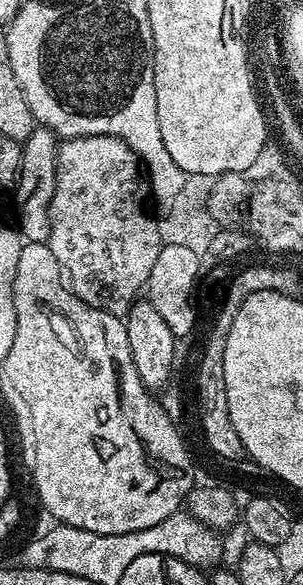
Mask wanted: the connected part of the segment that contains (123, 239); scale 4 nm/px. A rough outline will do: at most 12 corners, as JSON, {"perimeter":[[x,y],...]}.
{"perimeter":[[59,141],[48,245],[122,316],[164,245],[138,155]]}

